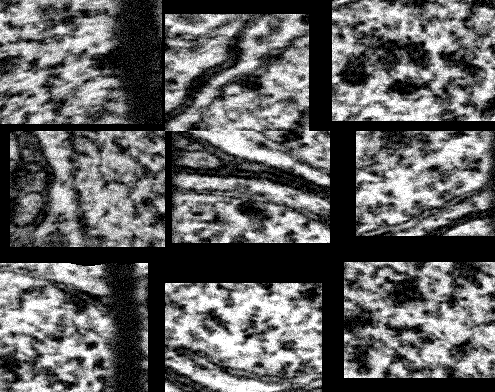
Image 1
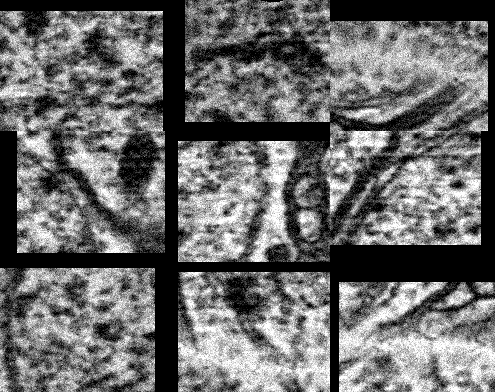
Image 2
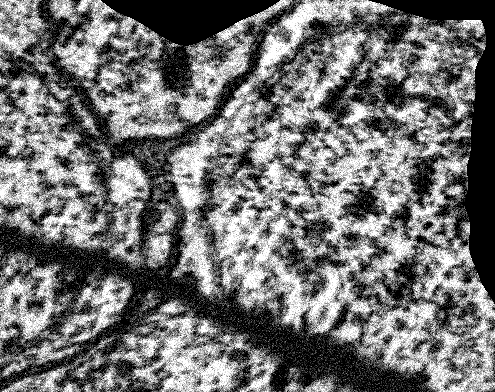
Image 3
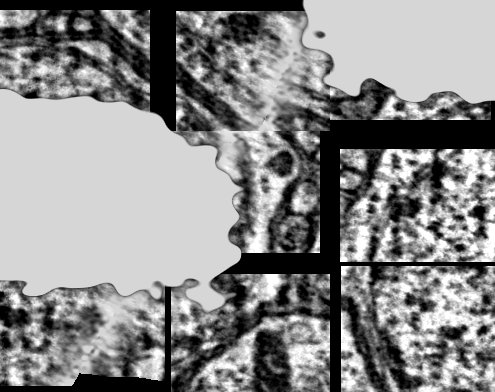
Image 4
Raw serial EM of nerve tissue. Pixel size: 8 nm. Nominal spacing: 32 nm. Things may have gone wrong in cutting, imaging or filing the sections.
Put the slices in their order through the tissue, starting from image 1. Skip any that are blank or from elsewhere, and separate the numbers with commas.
1, 3, 2, 4

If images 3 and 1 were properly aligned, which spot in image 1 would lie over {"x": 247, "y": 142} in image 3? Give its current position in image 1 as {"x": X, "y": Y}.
{"x": 229, "y": 130}

